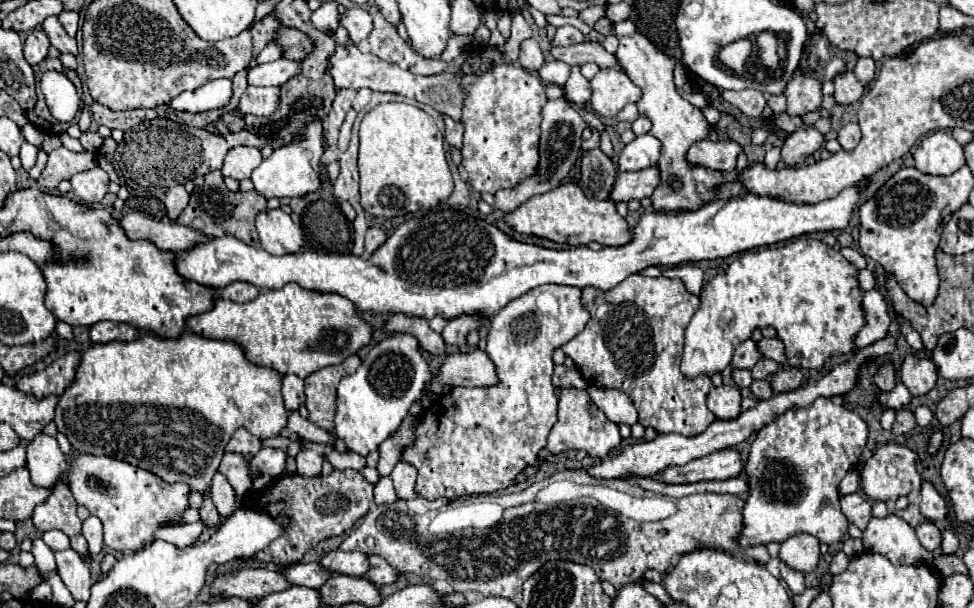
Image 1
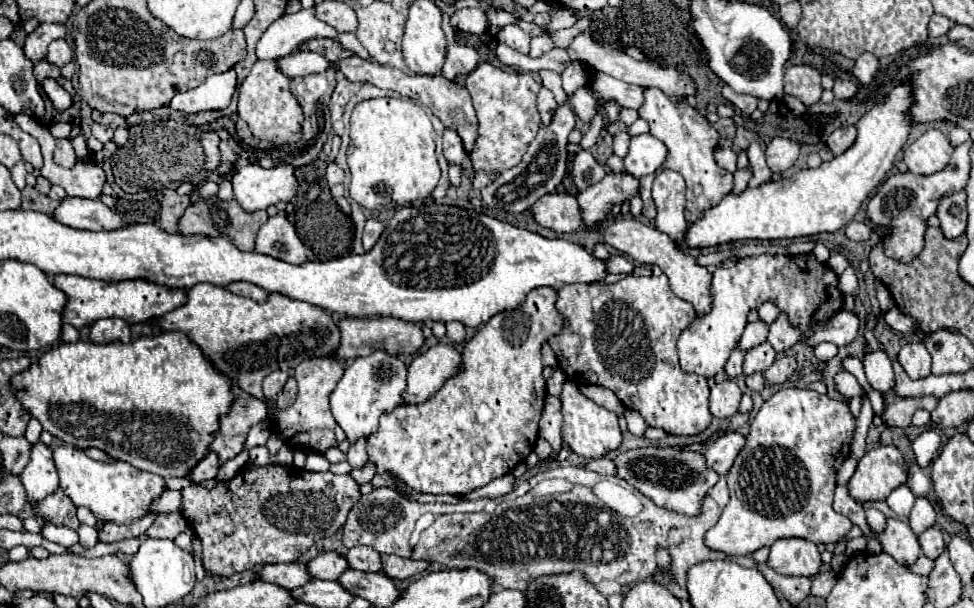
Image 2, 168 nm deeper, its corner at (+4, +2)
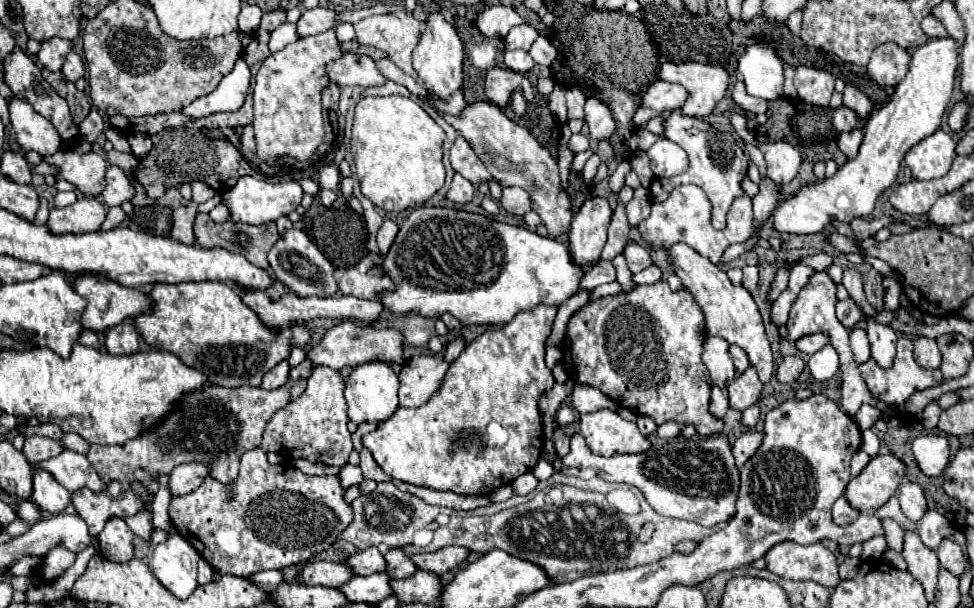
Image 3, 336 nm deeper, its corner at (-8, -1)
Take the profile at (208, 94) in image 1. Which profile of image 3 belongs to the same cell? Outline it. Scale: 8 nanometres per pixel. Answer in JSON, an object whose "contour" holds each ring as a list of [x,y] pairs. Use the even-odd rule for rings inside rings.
{"contour":[[[238,59],[234,69],[228,75],[224,75],[224,79],[212,93],[198,97],[188,107],[184,107],[182,113],[198,119],[220,111],[238,111],[246,99],[248,87],[250,87],[250,69],[242,59]]]}

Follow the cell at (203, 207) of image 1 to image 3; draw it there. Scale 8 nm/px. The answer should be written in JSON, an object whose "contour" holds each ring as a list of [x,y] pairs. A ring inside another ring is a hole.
{"contour":[[[198,213],[194,221],[196,243],[202,247],[224,247],[232,253],[242,253],[256,267],[268,269],[268,251],[280,237],[276,223],[264,223],[260,227],[248,223],[214,223],[206,213]]]}

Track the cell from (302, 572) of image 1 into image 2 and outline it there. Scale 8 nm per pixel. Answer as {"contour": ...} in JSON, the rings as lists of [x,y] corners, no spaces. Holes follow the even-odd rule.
{"contour":[[[322,552],[314,560],[308,562],[308,570],[314,578],[320,580],[338,580],[344,570],[348,570],[348,560],[342,552]]]}

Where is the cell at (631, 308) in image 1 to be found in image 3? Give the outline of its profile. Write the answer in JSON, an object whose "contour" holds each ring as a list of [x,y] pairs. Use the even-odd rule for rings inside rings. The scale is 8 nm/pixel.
{"contour":[[[666,281],[652,285],[636,285],[628,293],[600,297],[578,309],[566,329],[564,341],[564,369],[574,383],[584,383],[600,389],[620,407],[628,407],[636,415],[652,417],[658,425],[666,421],[692,423],[700,437],[722,433],[724,421],[710,413],[710,375],[704,367],[700,353],[706,337],[706,325],[700,305],[686,291],[672,291]]]}

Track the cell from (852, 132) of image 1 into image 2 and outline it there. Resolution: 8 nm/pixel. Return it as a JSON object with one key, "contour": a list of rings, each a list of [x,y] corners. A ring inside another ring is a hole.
{"contour":[[[844,126],[844,128],[834,130],[834,132],[828,136],[826,146],[838,156],[838,154],[846,152],[846,150],[852,146],[852,140],[856,140],[856,128],[854,128],[854,126]]]}

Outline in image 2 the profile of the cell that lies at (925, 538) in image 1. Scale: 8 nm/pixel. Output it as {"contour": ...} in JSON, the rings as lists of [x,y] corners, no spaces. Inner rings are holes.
{"contour":[[[928,528],[924,534],[920,534],[918,540],[920,540],[922,552],[924,552],[930,560],[936,560],[936,558],[944,552],[944,548],[946,548],[940,528]]]}

